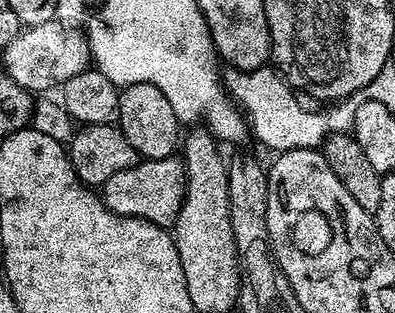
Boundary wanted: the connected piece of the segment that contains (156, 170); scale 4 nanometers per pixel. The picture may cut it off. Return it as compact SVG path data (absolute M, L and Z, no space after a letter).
M181 156L139 160L128 171L116 171L112 179L100 186L100 196L106 207L121 217L139 217L154 225L173 226L180 215L180 207L186 190L186 168Z

